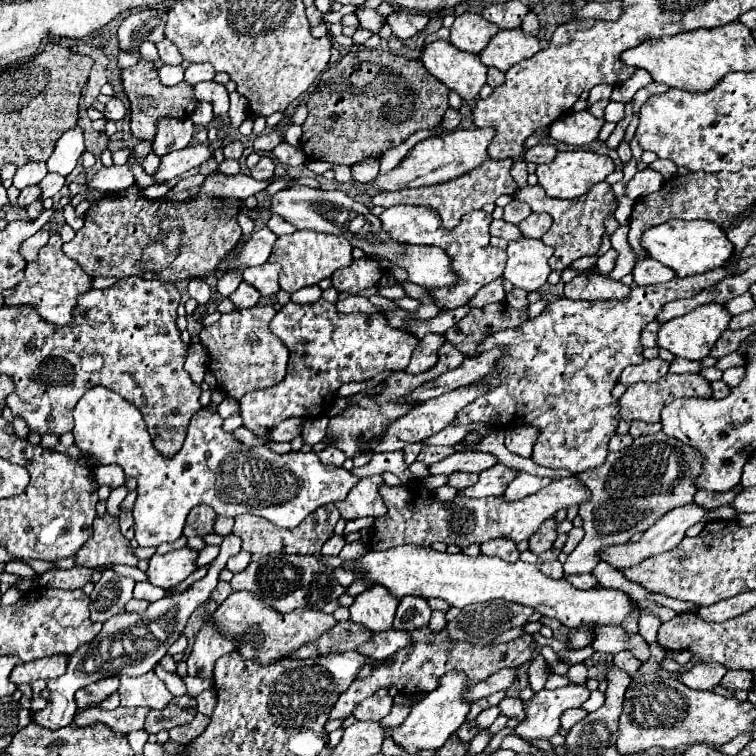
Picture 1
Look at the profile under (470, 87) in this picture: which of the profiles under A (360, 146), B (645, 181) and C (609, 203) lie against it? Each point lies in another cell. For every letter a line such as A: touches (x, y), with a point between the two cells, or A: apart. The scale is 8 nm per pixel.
A: touches (433, 75)
B: apart
C: apart

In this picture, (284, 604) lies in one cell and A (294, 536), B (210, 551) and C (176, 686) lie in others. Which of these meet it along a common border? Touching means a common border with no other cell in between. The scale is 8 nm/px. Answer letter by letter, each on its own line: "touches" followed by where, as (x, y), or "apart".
A: touches (285, 553)
B: apart
C: apart

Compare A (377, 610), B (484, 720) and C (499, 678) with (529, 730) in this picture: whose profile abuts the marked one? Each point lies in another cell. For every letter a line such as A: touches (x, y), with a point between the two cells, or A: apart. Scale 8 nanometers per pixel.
A: apart
B: apart
C: apart

